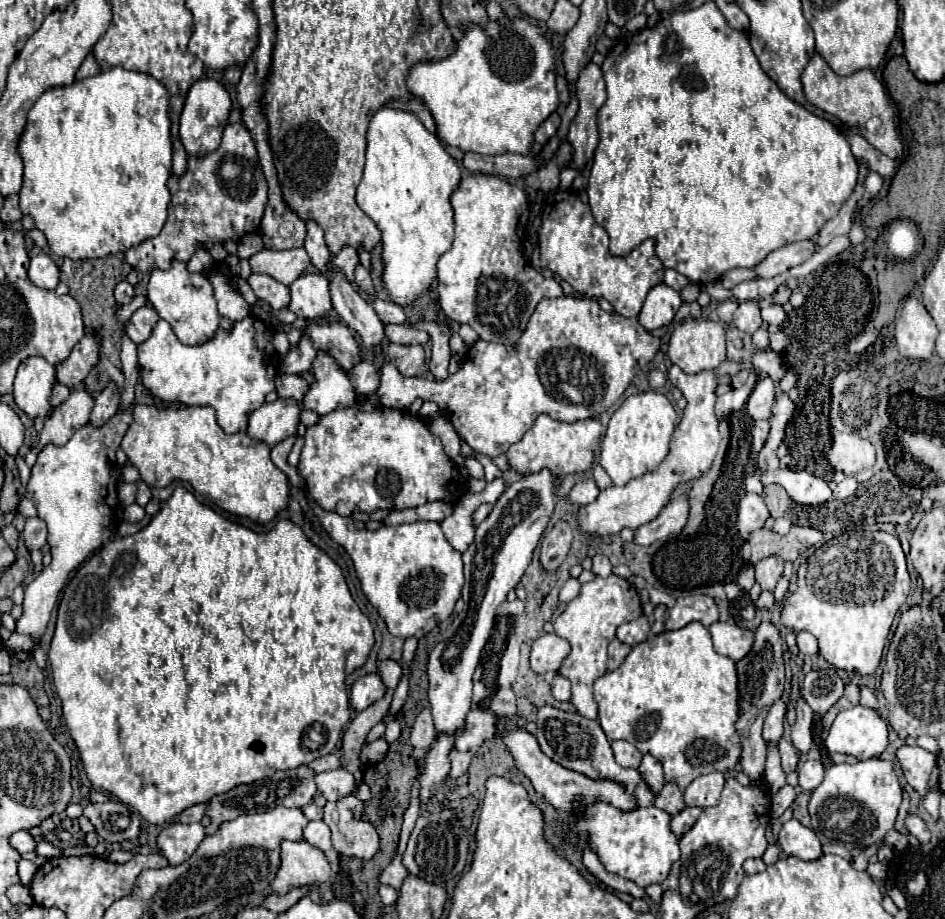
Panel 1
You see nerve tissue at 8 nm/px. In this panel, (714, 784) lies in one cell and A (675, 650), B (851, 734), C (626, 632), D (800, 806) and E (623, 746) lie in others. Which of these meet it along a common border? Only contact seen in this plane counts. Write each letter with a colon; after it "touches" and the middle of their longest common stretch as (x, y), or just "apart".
A: touches (702, 775)
B: apart
C: apart
D: apart
E: apart

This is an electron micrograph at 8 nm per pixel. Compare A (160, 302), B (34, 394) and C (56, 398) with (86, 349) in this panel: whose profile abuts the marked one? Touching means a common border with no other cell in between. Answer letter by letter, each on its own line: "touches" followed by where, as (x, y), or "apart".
A: apart
B: touches (55, 373)
C: touches (63, 385)

